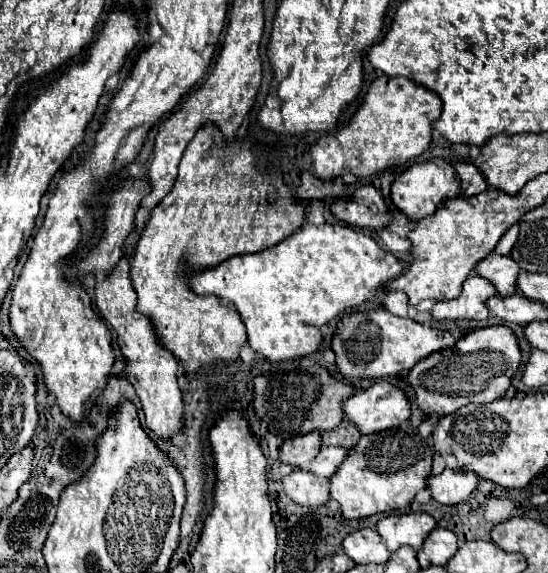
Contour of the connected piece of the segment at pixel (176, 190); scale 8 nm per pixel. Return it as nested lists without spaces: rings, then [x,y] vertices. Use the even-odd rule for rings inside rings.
[[[215,126],[201,128],[187,144],[179,164],[179,176],[171,192],[153,208],[151,218],[141,232],[135,254],[131,258],[131,280],[139,296],[137,310],[147,314],[157,330],[161,344],[183,362],[185,372],[195,372],[209,362],[231,362],[239,356],[241,344],[247,340],[245,324],[233,306],[223,306],[214,295],[195,296],[189,288],[189,276],[215,268],[237,254],[253,254],[283,242],[305,224],[305,206],[275,174],[277,170],[261,170],[255,166],[255,144],[227,142]]]

